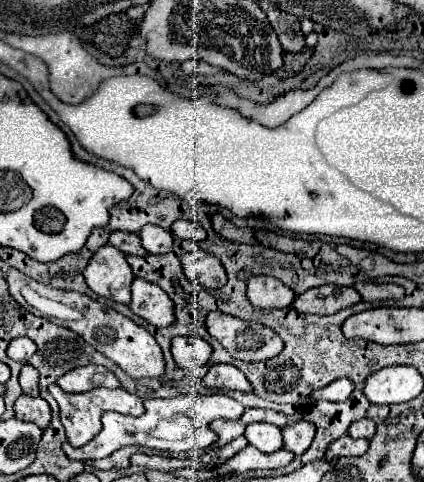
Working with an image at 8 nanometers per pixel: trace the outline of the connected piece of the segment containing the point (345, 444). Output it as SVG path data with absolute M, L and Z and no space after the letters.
M346 434L328 446L326 458L332 460L340 456L362 456L366 450L368 450L368 440L354 440Z

